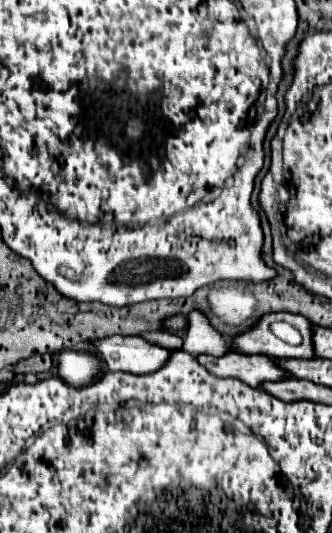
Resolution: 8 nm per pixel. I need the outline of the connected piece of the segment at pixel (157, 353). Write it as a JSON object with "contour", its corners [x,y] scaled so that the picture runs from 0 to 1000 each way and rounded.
{"contour":[[[322,630],[322,638],[268,642],[310,672],[328,694],[389,702],[455,702],[497,687],[515,660],[479,645],[455,645],[425,630]]]}

